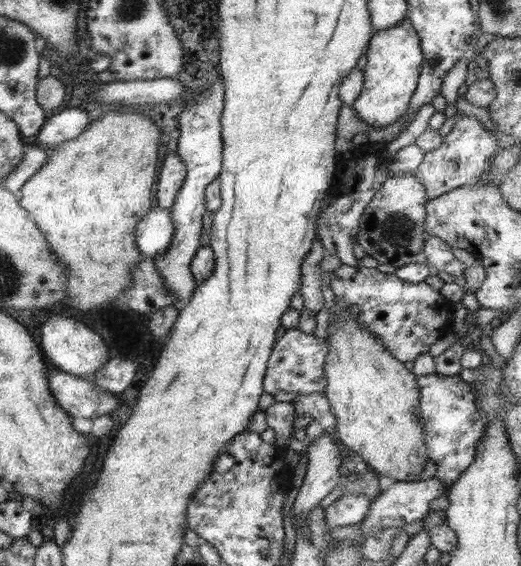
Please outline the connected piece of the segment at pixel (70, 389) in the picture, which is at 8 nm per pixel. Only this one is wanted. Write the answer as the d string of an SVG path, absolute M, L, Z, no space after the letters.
M51 367L47 379L51 394L71 418L94 420L111 414L120 406L118 395L102 390L89 378L74 376Z

